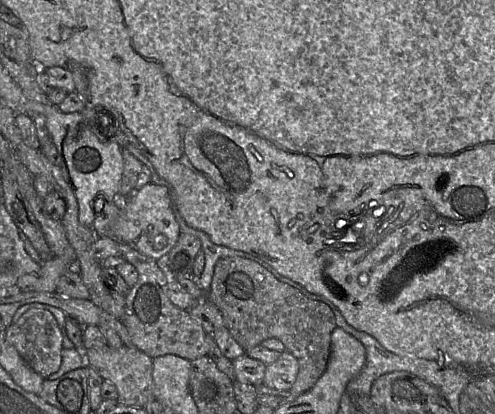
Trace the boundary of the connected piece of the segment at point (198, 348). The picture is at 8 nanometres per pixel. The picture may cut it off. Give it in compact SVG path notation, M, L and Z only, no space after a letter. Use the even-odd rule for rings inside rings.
M120 243L121 256L130 262L137 270L137 282L129 288L125 295L125 314L121 321L126 327L134 347L151 358L164 355L176 355L187 360L195 360L208 353L207 333L202 325L196 321L186 310L175 306L166 295L167 276L162 269L162 259L159 261L145 256L126 243Z

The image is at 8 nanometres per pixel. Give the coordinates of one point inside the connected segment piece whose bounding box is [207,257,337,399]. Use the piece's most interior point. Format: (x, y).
(255, 306)

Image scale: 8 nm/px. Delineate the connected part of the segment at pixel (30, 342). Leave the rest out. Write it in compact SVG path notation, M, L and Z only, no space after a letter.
M31 308L6 328L6 342L12 345L22 359L36 373L46 379L56 372L62 361L63 336L53 314L46 309Z

